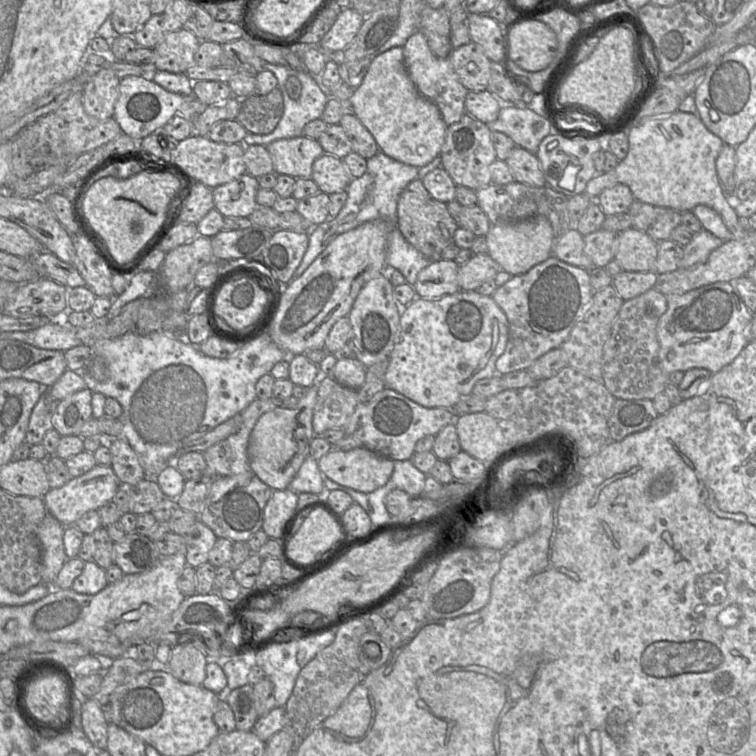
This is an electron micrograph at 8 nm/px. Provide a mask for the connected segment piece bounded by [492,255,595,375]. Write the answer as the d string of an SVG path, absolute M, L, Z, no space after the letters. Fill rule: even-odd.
M553 255L497 287L492 298L509 323L506 348L496 361L497 374L527 370L545 353L560 348L591 304L594 294L589 270L570 265Z

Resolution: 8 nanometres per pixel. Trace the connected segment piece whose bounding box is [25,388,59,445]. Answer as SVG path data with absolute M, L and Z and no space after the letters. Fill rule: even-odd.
M43 388L40 398L30 415L25 442L30 445L41 444L45 433L53 428L53 414L58 402L59 400L52 396L49 388Z

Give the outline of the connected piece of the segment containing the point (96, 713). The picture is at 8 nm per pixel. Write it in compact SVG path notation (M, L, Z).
M93 698L82 699L81 728L100 751L105 752L108 739L108 720L105 708Z

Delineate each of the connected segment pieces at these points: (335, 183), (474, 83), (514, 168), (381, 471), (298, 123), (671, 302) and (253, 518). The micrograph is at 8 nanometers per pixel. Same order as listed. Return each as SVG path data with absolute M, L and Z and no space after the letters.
M328 153L322 154L314 161L311 178L319 190L328 195L346 191L352 180L343 159Z
M471 41L453 49L448 58L460 82L469 91L487 90L491 60L480 45Z
M515 147L505 161L511 170L514 181L535 187L546 185L537 156L526 149Z
M365 447L348 451L330 450L319 461L323 474L332 481L363 493L383 487L391 478L395 460Z
M264 63L264 69L271 71L277 78L278 88L282 92L284 111L276 128L269 134L258 135L247 133L242 143L244 145L264 145L283 138L303 135L304 126L312 120L321 119L321 115L328 102L327 88L319 86L319 77L312 76L307 71L297 71L282 65Z
M716 282L683 294L666 296L668 308L657 329L659 365L664 373L703 368L712 374L720 371L749 343L749 328L754 314L731 282Z
M245 473L232 477L219 477L203 503L199 520L207 525L218 538L227 538L232 542L247 542L262 529L264 509L272 495L272 488L254 473Z

